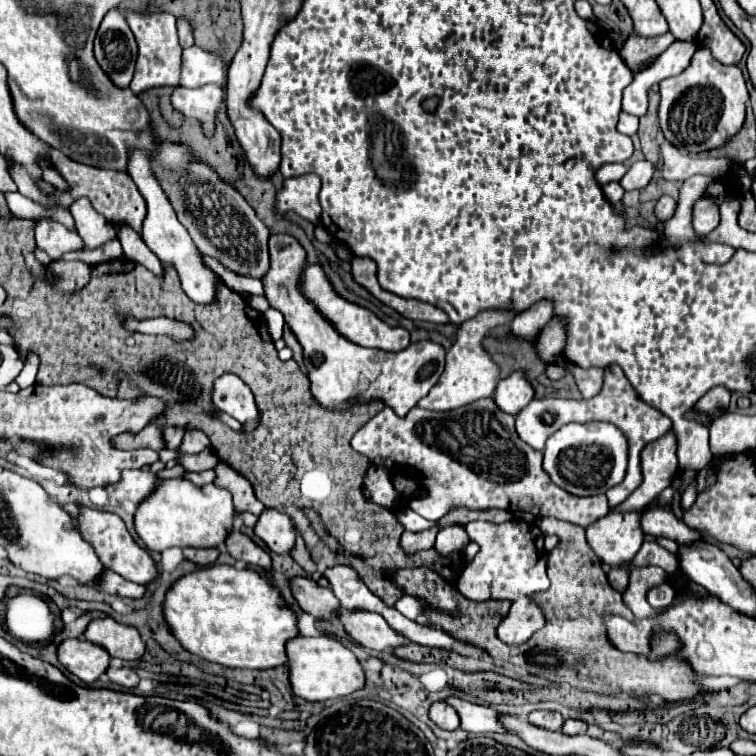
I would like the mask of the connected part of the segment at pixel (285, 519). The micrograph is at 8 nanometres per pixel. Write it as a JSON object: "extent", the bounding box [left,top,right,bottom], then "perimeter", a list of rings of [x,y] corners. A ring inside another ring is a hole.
{"extent":[253,508,295,554],"perimeter":[[[273,508],[261,512],[253,530],[275,554],[287,554],[295,546],[295,526],[291,518]]]}

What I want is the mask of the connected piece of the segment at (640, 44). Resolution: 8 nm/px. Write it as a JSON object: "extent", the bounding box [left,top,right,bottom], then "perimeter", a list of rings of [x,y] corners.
{"extent":[619,32,675,68],"perimeter":[[[665,32],[665,34],[655,36],[655,38],[633,38],[631,36],[619,52],[621,52],[623,60],[629,64],[629,68],[635,68],[641,62],[645,62],[647,58],[659,56],[673,42],[675,42],[675,38],[671,32]]]}

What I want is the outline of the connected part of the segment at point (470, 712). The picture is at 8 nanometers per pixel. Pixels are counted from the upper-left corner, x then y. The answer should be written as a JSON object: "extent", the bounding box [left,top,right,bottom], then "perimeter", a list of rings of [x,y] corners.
{"extent":[447,696,507,734],"perimeter":[[[455,696],[447,698],[447,704],[451,704],[459,718],[461,718],[461,730],[465,732],[473,732],[473,734],[505,734],[507,728],[501,724],[499,716],[501,712],[489,708],[489,706],[481,706],[481,704],[473,704]]]}

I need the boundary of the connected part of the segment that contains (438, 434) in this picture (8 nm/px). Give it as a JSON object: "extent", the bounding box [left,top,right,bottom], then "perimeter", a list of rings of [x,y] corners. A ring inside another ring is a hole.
{"extent":[351,398,609,528],"perimeter":[[[491,398],[451,412],[431,412],[415,406],[405,418],[385,408],[353,436],[351,446],[387,470],[411,470],[411,480],[415,480],[415,474],[427,474],[423,478],[427,494],[409,502],[409,508],[425,520],[437,522],[453,508],[503,508],[553,516],[587,528],[595,518],[609,512],[605,494],[577,498],[555,486],[541,468],[543,452],[533,450],[517,436],[515,418],[503,414]],[[477,478],[487,478],[493,484],[477,484]]]}

